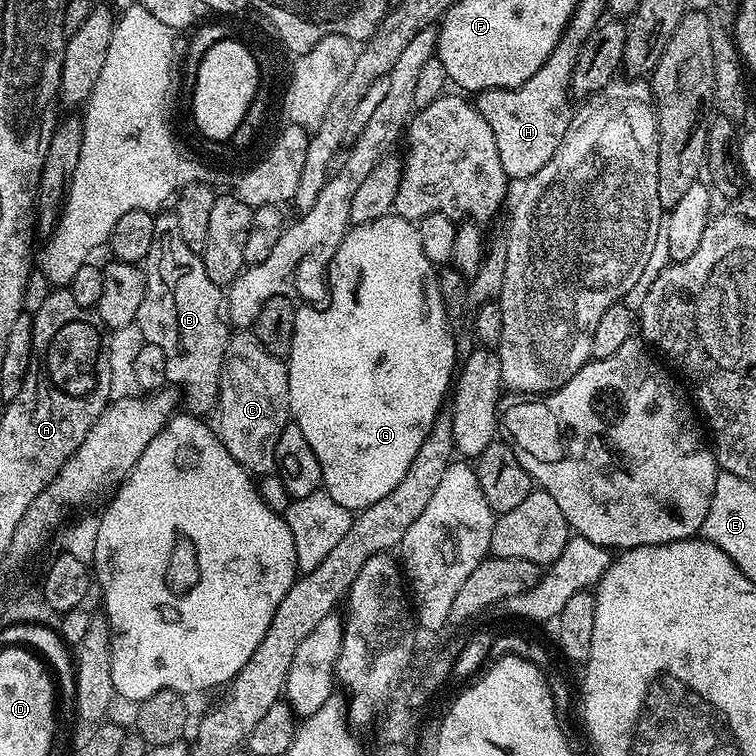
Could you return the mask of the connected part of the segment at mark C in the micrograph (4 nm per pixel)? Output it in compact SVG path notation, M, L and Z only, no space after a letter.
M252 330L233 331L222 355L224 366L220 369L218 397L220 441L253 477L271 476L276 471L278 438L282 438L282 430L290 422L287 363L267 352Z

